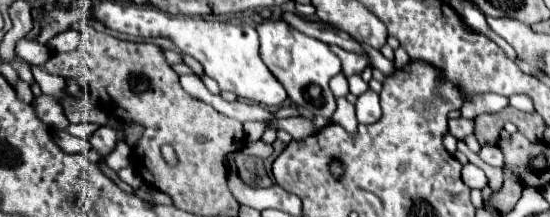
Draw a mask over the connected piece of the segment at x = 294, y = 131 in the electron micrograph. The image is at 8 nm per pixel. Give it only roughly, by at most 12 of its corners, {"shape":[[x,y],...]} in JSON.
{"shape":[[304,117],[276,121],[293,139],[304,139],[314,133],[314,125]]}

